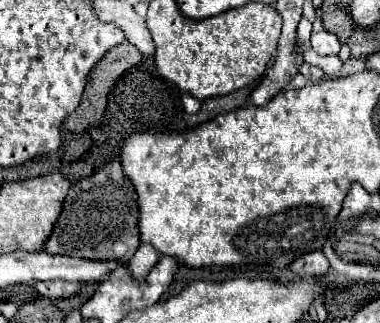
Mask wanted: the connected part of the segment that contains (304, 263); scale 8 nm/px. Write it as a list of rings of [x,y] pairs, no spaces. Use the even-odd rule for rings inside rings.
[[[312,251],[302,255],[290,265],[290,271],[298,277],[324,277],[328,273],[328,259],[322,251]]]

